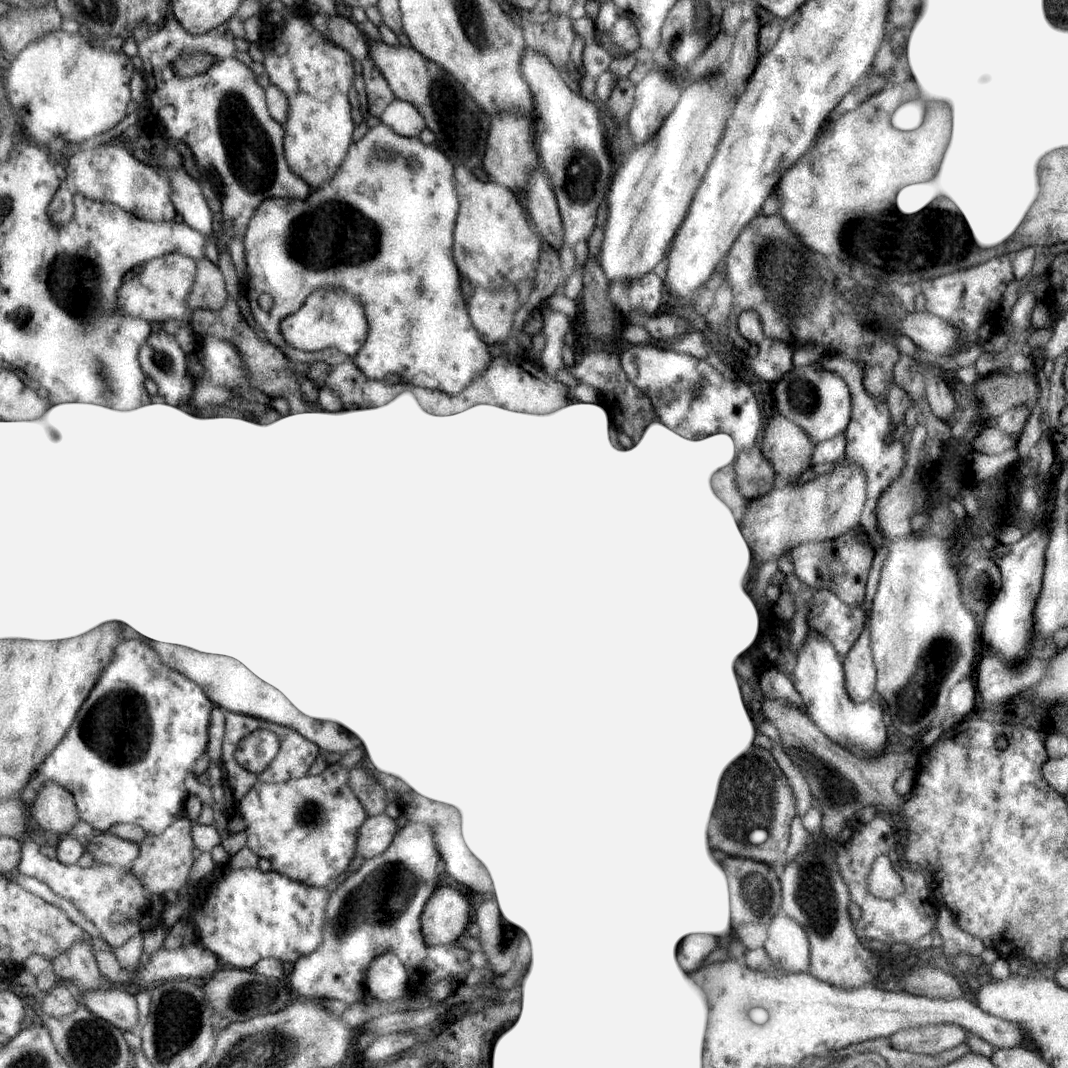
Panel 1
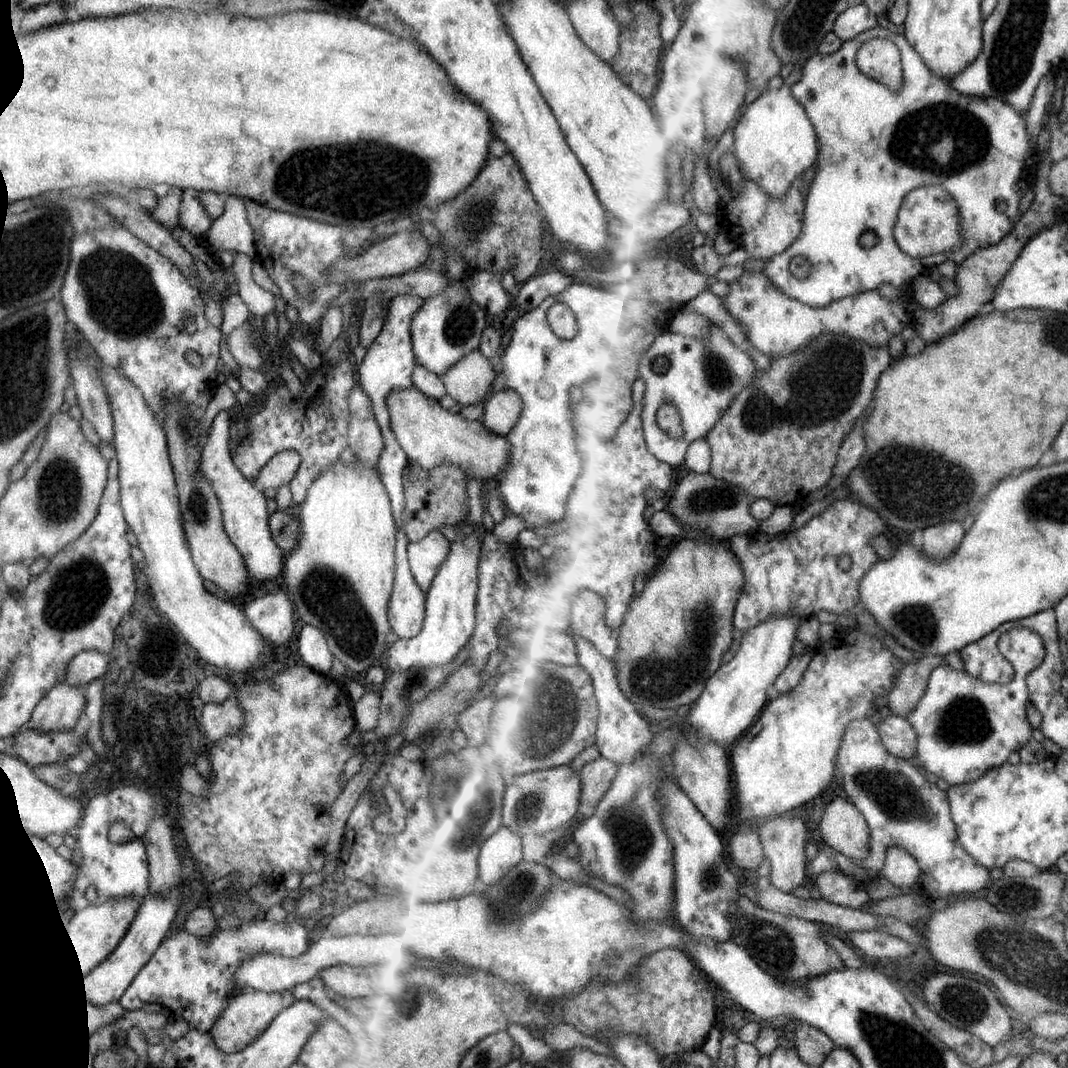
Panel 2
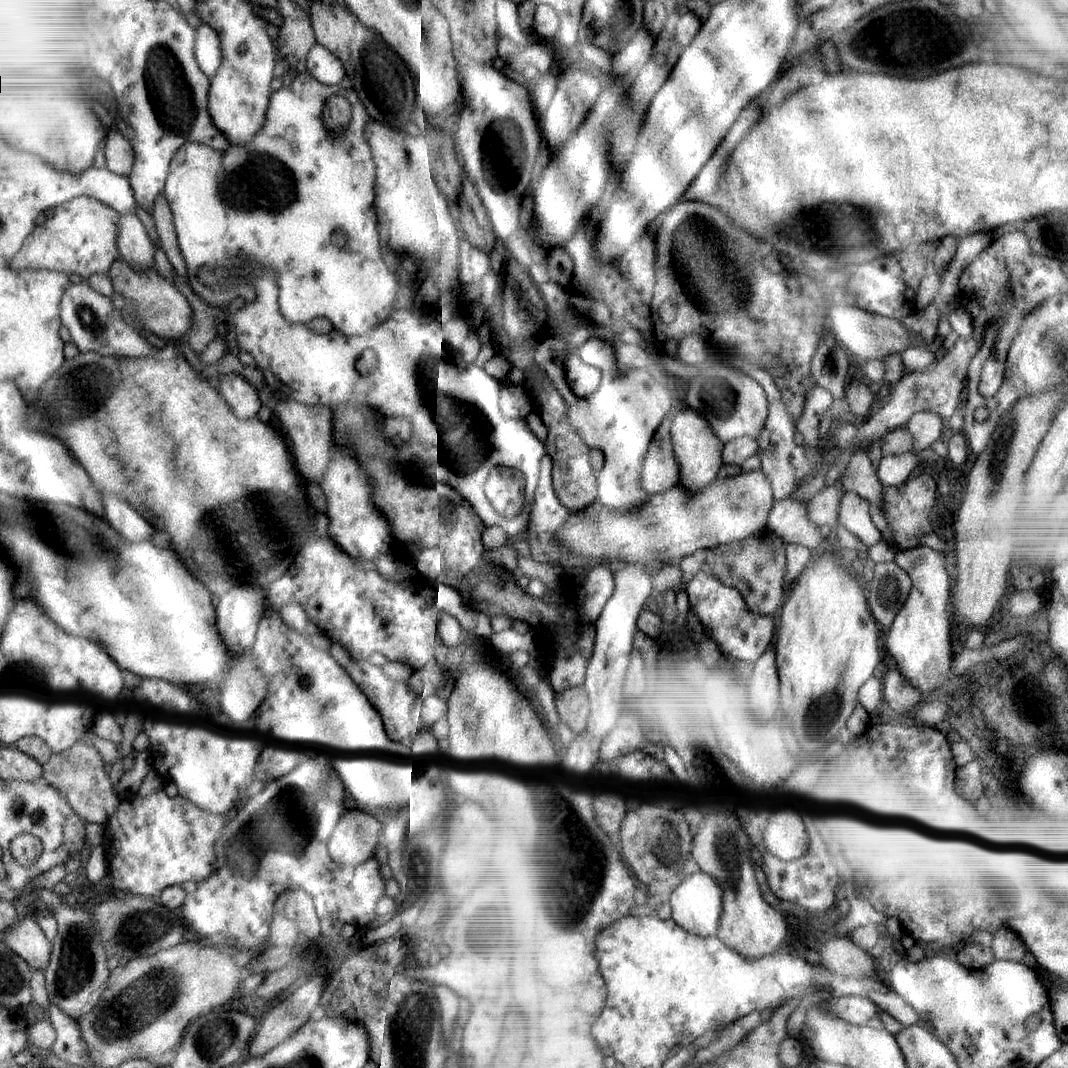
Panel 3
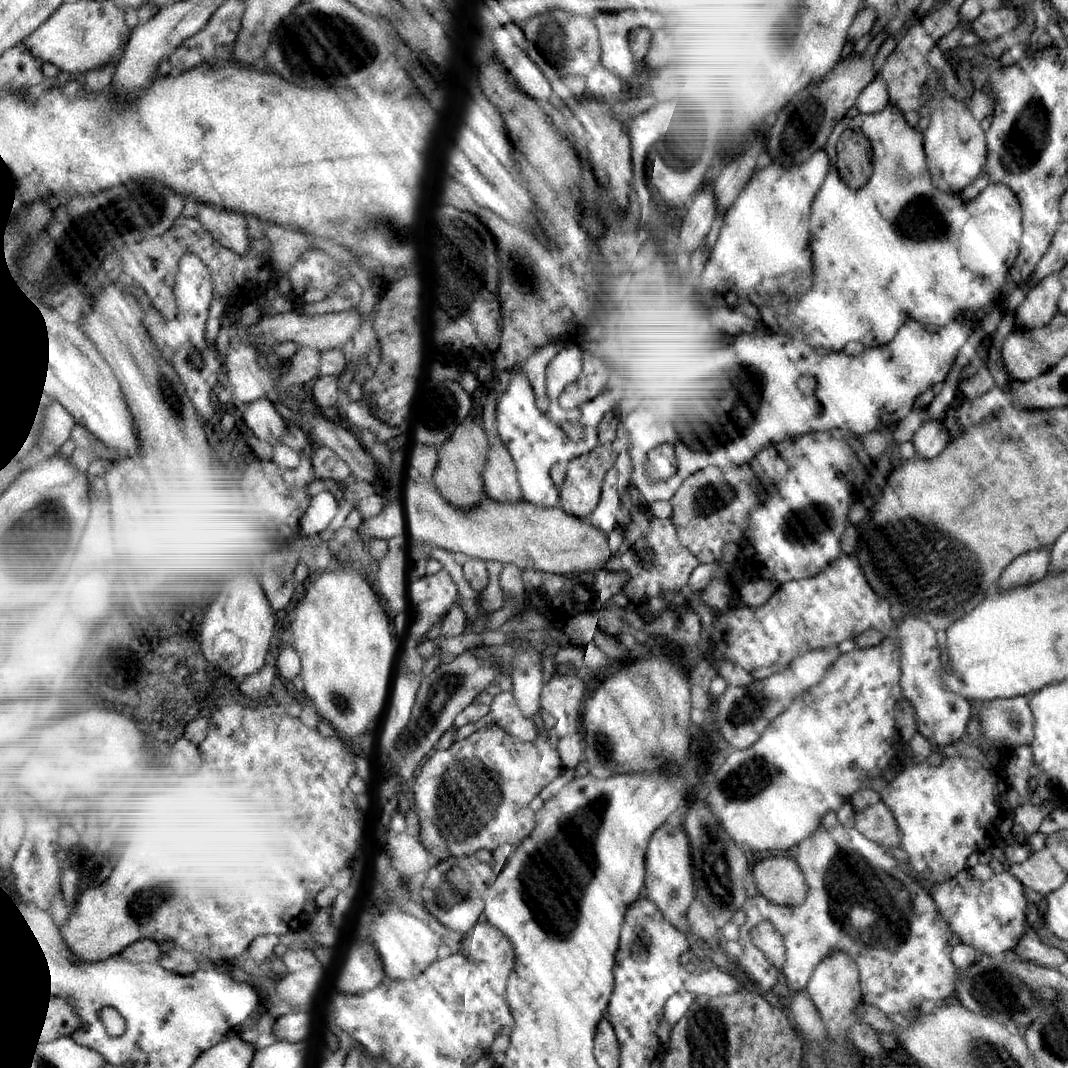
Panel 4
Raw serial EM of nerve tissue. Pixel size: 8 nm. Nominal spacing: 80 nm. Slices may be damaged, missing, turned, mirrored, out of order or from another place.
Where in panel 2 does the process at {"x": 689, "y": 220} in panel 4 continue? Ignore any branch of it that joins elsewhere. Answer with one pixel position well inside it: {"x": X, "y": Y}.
{"x": 727, "y": 88}

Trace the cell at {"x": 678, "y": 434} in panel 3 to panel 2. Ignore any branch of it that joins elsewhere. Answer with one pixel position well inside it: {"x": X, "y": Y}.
{"x": 470, "y": 382}

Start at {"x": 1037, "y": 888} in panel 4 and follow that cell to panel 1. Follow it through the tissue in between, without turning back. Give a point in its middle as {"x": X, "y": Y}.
{"x": 165, "y": 861}

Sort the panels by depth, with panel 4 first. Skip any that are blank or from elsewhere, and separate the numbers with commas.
4, 3, 1, 2

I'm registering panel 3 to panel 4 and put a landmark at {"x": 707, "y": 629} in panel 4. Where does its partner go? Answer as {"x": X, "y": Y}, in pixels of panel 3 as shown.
{"x": 438, "y": 654}

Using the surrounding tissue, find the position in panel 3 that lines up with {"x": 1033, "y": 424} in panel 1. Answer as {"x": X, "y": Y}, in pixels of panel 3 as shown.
{"x": 946, "y": 425}

